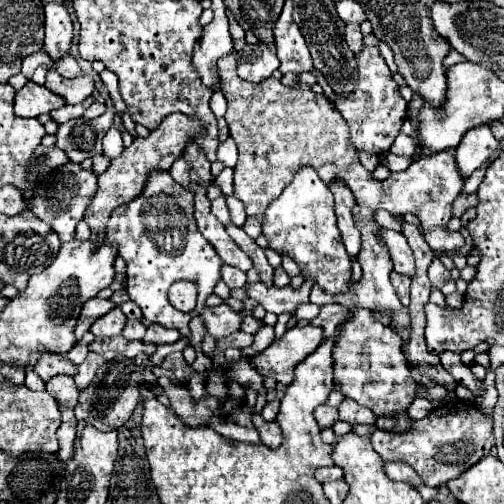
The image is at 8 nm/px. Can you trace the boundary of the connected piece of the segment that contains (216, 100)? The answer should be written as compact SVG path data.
M216 90L216 92L214 92L214 96L210 98L210 110L214 112L214 116L216 116L216 118L224 116L224 112L226 112L226 100L224 100L224 96L222 96L222 92L220 92L220 90Z

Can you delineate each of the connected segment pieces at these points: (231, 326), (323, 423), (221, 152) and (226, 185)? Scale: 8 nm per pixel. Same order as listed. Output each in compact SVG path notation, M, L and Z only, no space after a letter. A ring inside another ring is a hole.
M222 304L218 308L204 308L202 318L206 322L208 334L212 334L214 338L224 338L240 330L244 314L232 310L228 304Z
M322 404L322 406L318 406L318 408L314 410L314 418L316 418L320 430L332 428L334 422L338 420L338 410L332 408L332 406L328 406L328 404Z
M226 138L218 146L218 160L220 162L236 162L236 144L232 138Z
M224 168L216 178L214 178L214 182L220 186L220 190L222 190L222 194L224 196L230 196L232 194L232 168Z

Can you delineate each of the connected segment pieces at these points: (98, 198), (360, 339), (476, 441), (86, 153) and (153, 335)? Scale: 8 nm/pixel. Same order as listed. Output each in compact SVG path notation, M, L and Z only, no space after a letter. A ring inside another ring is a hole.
M170 114L168 118L164 118L164 122L158 126L158 130L150 132L148 138L136 138L130 148L124 148L124 152L112 160L110 168L98 176L98 190L92 196L92 202L88 204L86 214L84 214L84 222L88 224L88 228L92 232L90 242L94 244L94 248L102 246L102 242L104 242L108 214L112 214L112 210L116 206L132 202L144 190L148 176L152 172L168 170L172 166L172 162L182 156L184 146L188 144L190 136L194 136L200 130L202 130L202 126L198 120L192 120L184 114Z
M356 308L350 320L338 330L338 340L334 344L334 380L344 396L370 408L376 416L396 416L406 412L416 398L418 386L402 354L400 336L392 328L376 322L370 310Z
M450 402L440 408L434 408L426 418L414 422L406 434L392 434L376 430L372 436L372 448L384 460L402 460L408 462L426 486L438 488L448 480L458 478L462 472L478 464L494 446L492 418L482 414L476 406L464 402Z
M108 110L94 120L76 118L72 122L60 124L56 134L56 146L62 148L66 156L76 164L96 154L102 154L102 138L112 126L114 116L112 110Z
M150 324L144 336L144 342L148 344L174 344L180 338L176 328L164 328L160 324Z

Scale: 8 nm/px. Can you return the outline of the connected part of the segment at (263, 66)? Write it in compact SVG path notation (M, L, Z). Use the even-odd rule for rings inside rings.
M252 44L238 52L238 74L248 82L262 82L278 68L278 56L264 44Z

